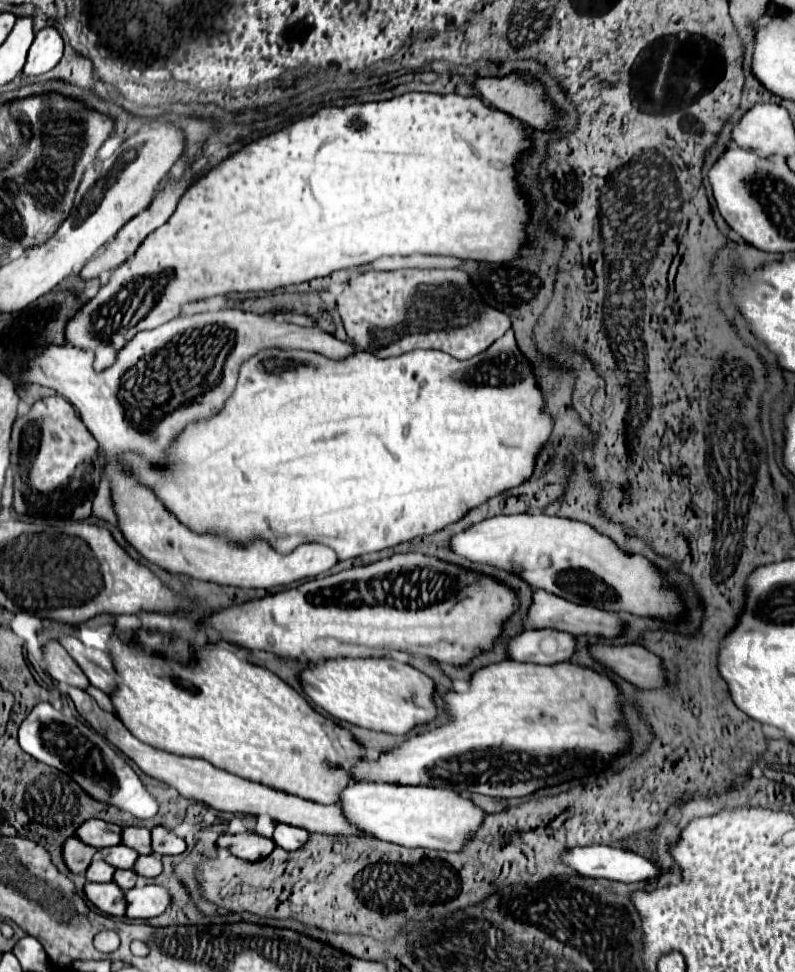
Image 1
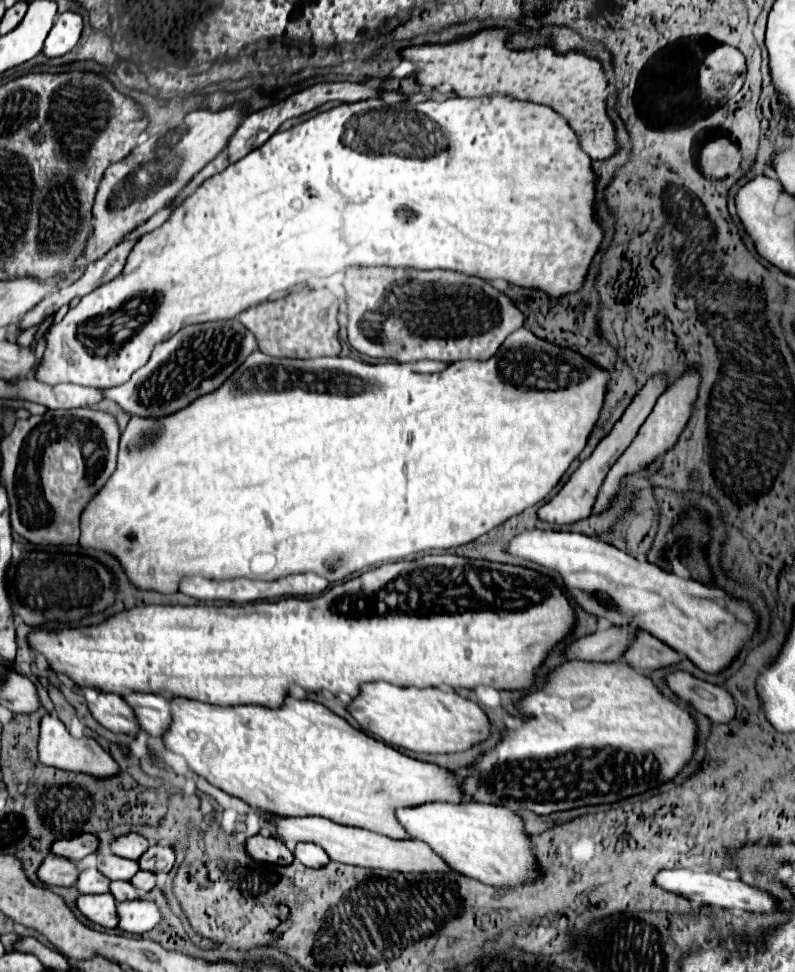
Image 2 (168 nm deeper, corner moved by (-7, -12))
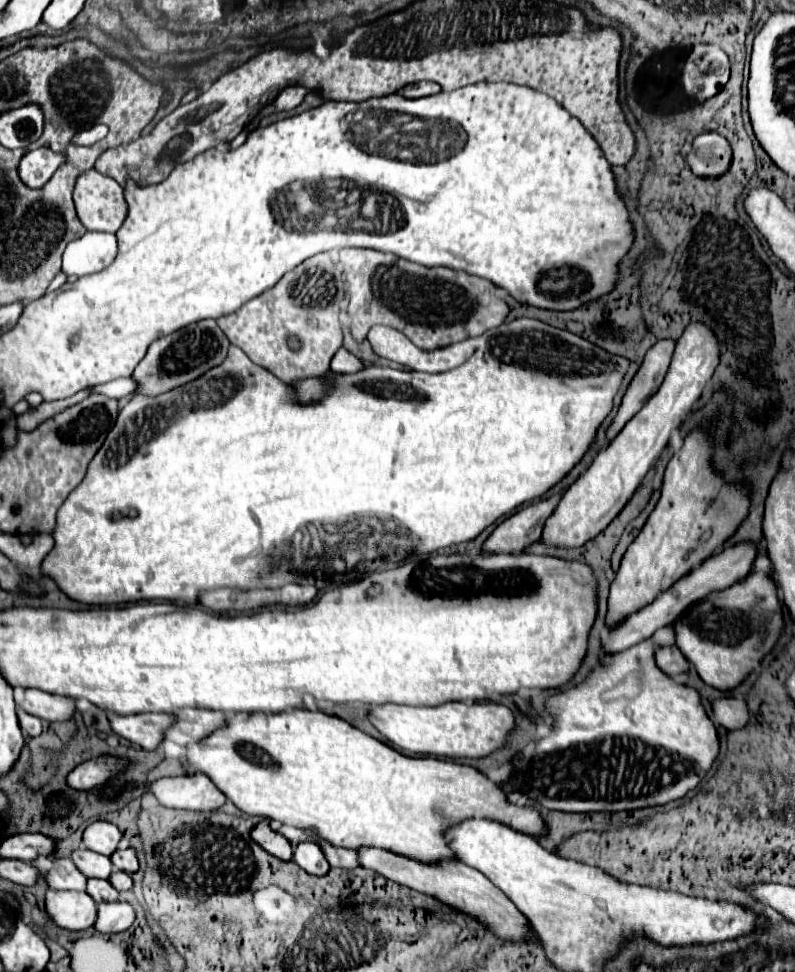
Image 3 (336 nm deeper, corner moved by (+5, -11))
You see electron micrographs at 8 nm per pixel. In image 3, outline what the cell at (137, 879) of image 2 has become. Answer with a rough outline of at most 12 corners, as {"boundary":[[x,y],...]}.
{"boundary":[[115,871],[109,877],[117,891],[129,891],[133,879],[125,871]]}

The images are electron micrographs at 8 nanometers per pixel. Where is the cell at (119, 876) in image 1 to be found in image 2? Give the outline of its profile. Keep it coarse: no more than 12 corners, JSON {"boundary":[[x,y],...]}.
{"boundary":[[111,882],[109,892],[117,902],[135,900],[131,882]]}

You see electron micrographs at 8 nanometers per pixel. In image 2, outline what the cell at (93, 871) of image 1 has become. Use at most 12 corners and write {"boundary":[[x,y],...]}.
{"boundary":[[97,868],[83,870],[75,886],[81,894],[109,892],[109,880]]}

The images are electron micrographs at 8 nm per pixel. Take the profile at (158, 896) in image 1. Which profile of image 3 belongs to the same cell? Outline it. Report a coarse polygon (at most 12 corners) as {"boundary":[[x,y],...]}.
{"boundary":[[129,903],[97,907],[99,933],[121,933],[135,923]]}

